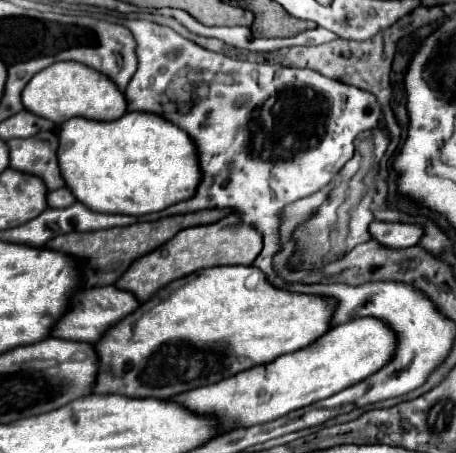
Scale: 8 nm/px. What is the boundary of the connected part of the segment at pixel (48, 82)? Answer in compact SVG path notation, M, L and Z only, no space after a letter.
M59 61L49 65L47 69L35 73L35 77L27 83L21 95L23 107L33 111L33 115L41 115L53 123L63 123L71 117L85 117L93 121L113 121L127 111L125 95L117 89L109 77L91 71L87 65L75 61Z

